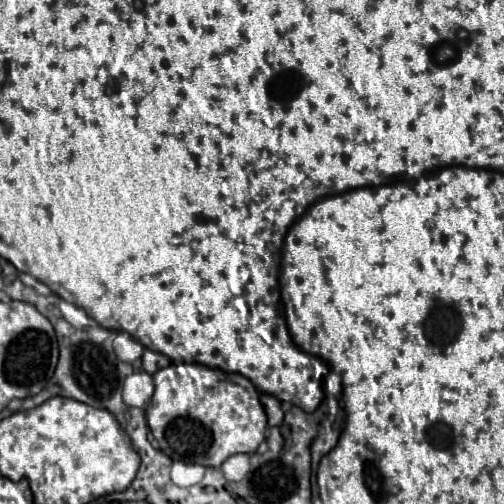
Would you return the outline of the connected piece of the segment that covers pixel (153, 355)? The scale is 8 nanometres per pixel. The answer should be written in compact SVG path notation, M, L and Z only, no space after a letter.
M146 349L144 355L142 355L142 367L144 367L144 371L150 373L150 375L154 375L154 373L160 369L160 367L158 367L158 359L160 359L160 355L158 355L156 351Z

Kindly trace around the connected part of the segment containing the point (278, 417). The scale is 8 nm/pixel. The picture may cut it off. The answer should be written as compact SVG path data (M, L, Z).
M260 395L260 401L262 401L262 405L264 405L264 409L266 409L266 415L268 415L268 425L272 427L272 425L280 425L282 423L282 417L284 417L284 413L282 413L282 407L280 407L280 401L276 399L276 397L272 397L272 395Z

